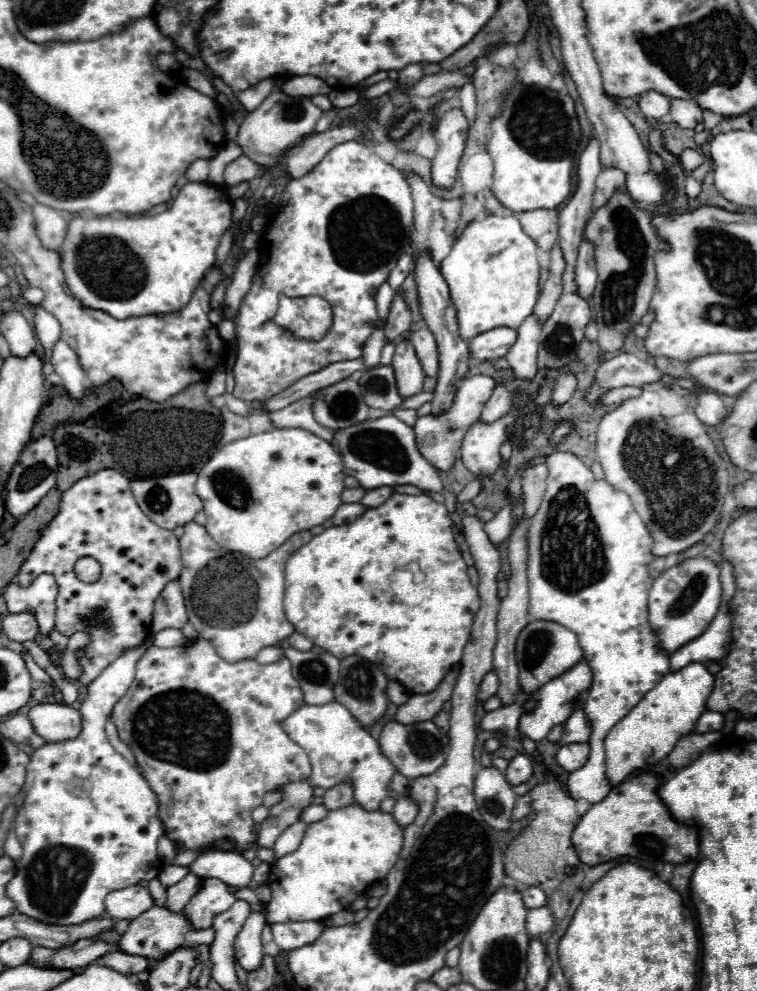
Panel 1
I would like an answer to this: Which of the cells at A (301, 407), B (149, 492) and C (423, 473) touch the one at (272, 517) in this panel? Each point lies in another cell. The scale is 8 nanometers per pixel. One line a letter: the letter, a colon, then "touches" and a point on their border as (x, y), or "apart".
A: touches (315, 434)
B: touches (195, 489)
C: touches (340, 455)

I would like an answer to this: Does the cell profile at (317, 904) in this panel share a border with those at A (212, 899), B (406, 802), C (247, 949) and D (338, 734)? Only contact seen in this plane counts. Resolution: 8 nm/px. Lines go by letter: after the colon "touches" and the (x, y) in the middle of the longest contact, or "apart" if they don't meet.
A: apart
B: touches (395, 819)
C: touches (265, 917)
D: touches (365, 808)

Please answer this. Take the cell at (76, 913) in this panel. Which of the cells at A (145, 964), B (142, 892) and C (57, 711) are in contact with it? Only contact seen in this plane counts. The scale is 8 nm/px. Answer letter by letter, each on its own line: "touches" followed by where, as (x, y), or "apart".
A: apart
B: touches (116, 890)
C: touches (72, 738)

